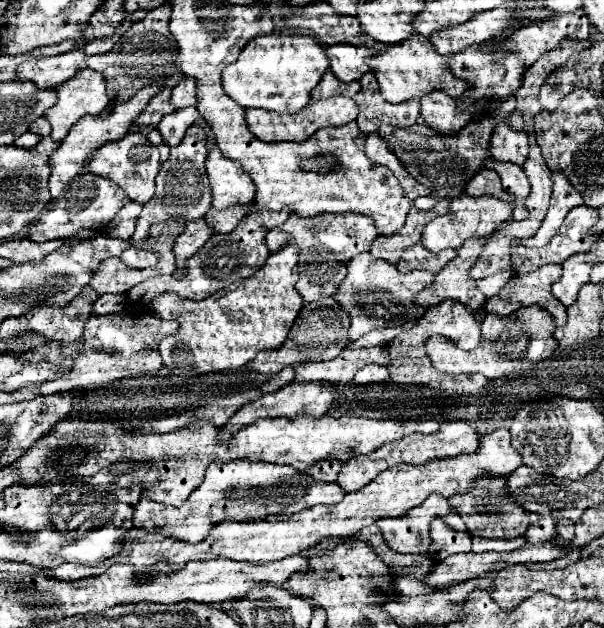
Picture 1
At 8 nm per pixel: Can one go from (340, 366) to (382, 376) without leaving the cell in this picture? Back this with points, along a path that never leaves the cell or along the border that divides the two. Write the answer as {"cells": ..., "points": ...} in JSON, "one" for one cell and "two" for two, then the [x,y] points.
{"cells":"two","points":[[349,385],[356,372],[364,369],[364,366],[377,364],[387,367]]}

